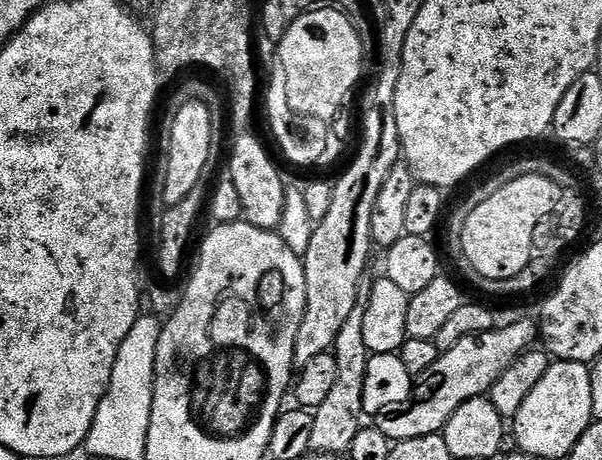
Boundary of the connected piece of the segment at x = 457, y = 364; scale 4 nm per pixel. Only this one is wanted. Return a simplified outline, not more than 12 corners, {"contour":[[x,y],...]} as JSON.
{"contour":[[515,321],[444,349],[407,402],[373,417],[392,443],[442,434],[449,415],[532,348]]}

